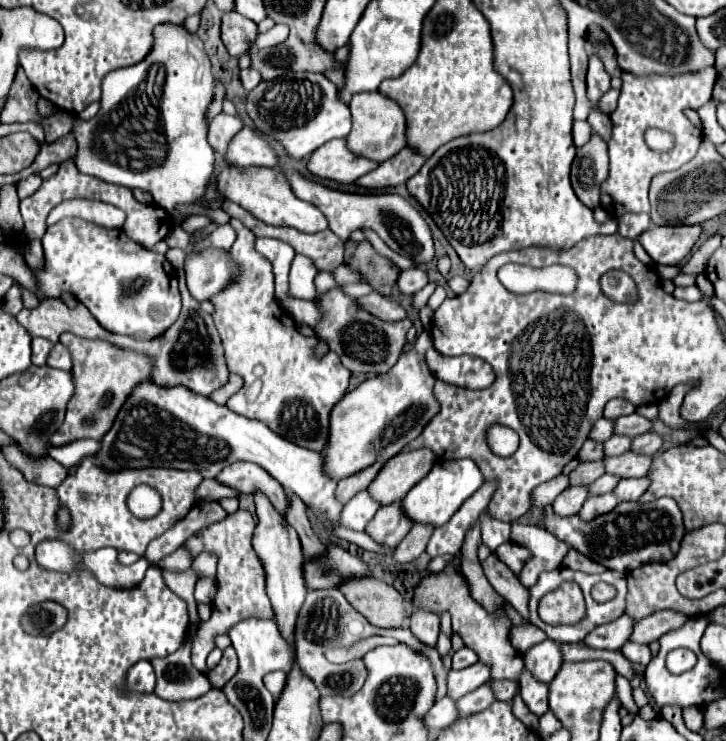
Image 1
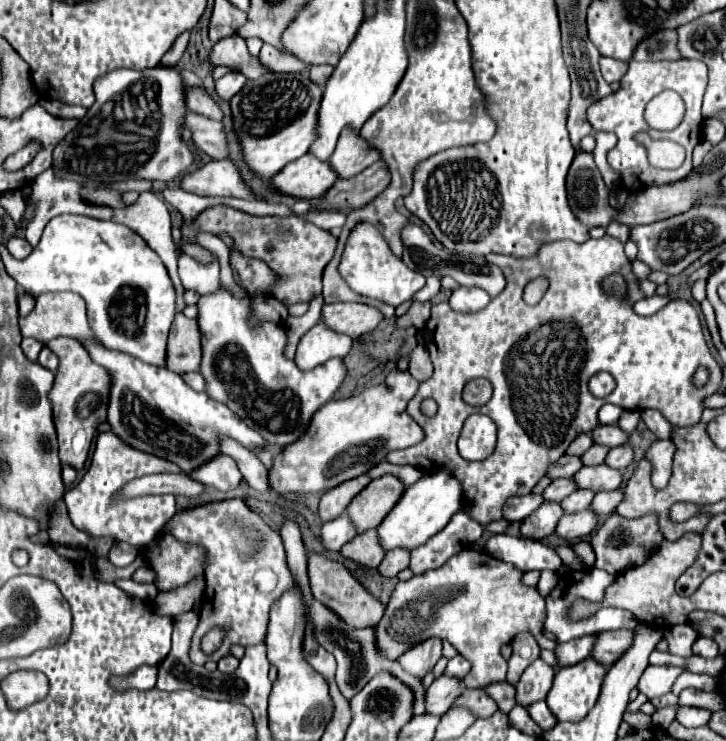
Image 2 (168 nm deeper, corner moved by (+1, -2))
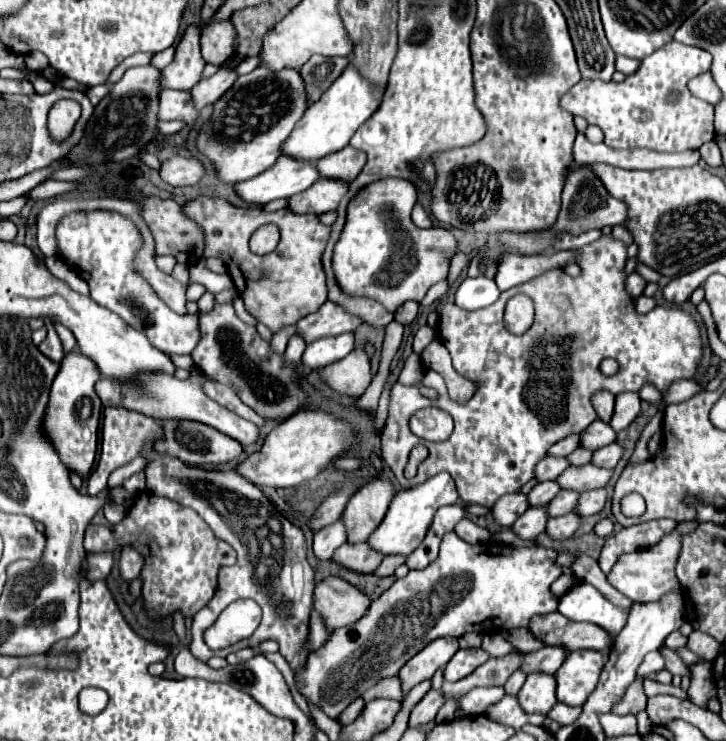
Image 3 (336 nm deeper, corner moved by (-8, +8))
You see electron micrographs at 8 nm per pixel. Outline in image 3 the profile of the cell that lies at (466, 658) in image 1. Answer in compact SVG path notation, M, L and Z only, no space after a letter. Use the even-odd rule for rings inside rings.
M482 647L458 649L458 653L448 661L448 665L444 669L444 679L446 681L460 681L488 659L490 659L490 655Z

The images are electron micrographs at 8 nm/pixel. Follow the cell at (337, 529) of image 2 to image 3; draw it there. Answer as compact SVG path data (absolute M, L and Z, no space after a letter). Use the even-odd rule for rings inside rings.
M336 521L328 527L324 527L320 533L314 535L314 555L316 559L330 559L332 553L346 543L346 533L344 533L344 525L342 521Z

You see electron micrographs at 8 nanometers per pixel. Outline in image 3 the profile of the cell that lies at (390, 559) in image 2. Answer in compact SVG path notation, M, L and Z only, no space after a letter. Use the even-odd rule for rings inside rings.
M388 555L388 557L382 559L382 563L380 563L378 569L374 571L374 575L376 575L376 577L390 577L390 575L394 575L396 567L400 567L404 561L406 561L406 557L400 557L400 555Z

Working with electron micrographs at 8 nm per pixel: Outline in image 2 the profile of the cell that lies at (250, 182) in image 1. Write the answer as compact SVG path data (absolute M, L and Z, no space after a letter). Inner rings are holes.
M209 161L205 163L201 169L189 173L183 181L181 181L181 187L189 193L195 193L195 195L201 195L201 197L237 197L237 199L243 199L243 201L265 201L263 197L259 197L251 185L247 181L243 181L241 177L241 171L237 169L237 165L233 161Z

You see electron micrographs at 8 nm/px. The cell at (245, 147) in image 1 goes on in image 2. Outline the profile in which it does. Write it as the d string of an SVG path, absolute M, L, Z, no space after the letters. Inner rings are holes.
M187 111L187 123L193 131L193 141L195 145L207 153L211 159L227 159L229 157L229 145L227 145L227 135L221 123L215 123L211 119L203 119L191 111Z

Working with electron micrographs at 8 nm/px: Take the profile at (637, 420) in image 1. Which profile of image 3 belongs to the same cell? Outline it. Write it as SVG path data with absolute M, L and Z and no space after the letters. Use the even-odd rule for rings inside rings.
M596 419L592 425L588 425L588 429L584 429L580 433L580 447L590 449L590 451L596 451L596 449L610 445L614 441L616 441L614 429L600 419Z

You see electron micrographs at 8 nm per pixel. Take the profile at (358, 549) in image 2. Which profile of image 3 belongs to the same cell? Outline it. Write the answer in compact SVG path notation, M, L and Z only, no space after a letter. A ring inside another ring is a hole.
M344 543L342 547L338 547L334 551L332 561L346 569L356 571L356 573L372 573L380 565L382 555L376 553L374 549L370 549L368 543L360 543L360 545Z

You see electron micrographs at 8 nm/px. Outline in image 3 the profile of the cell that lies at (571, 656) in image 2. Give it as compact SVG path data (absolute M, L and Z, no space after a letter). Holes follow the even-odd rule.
M542 647L538 651L530 651L524 655L520 671L530 673L550 673L554 675L564 661L564 651L560 647Z

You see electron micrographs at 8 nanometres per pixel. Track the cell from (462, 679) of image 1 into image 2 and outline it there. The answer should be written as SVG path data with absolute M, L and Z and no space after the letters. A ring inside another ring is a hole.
M441 675L433 681L433 685L427 689L427 713L443 715L447 709L453 707L455 699L465 689L463 679Z

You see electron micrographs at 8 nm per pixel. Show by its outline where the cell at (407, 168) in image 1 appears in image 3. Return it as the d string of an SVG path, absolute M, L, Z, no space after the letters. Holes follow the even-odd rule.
M318 179L304 193L296 193L288 199L288 209L292 213L326 213L334 211L338 201L346 195L348 183L334 179Z

